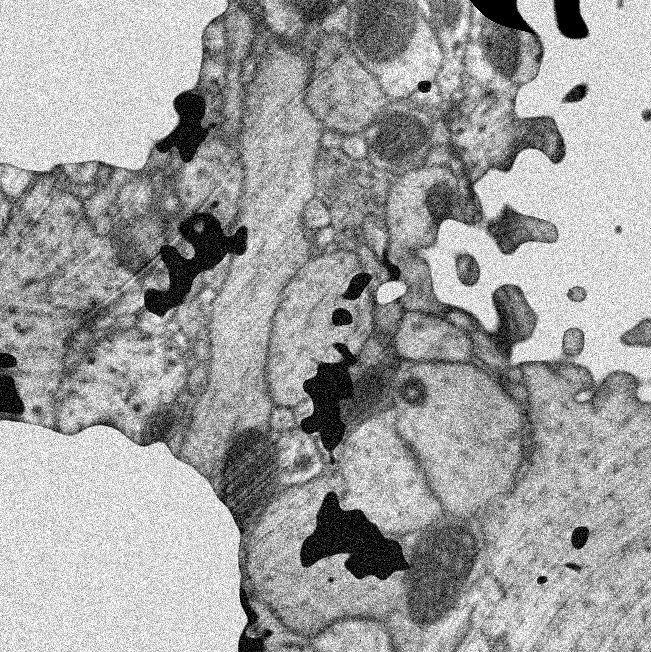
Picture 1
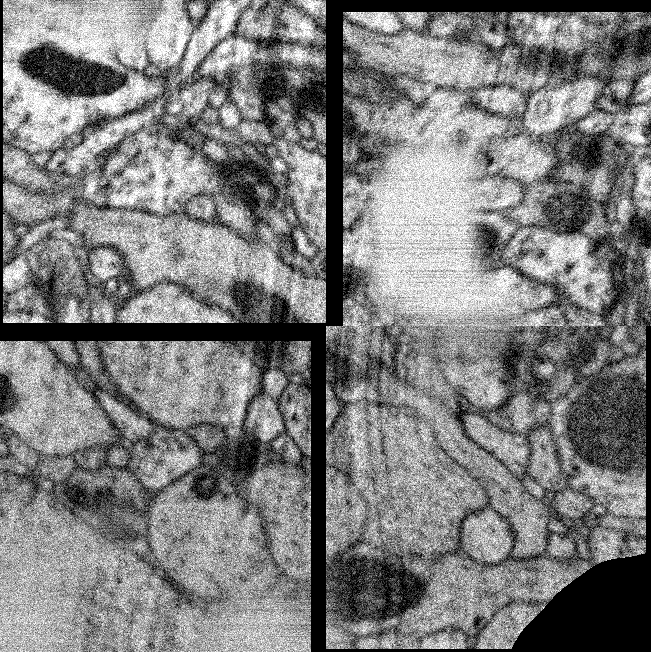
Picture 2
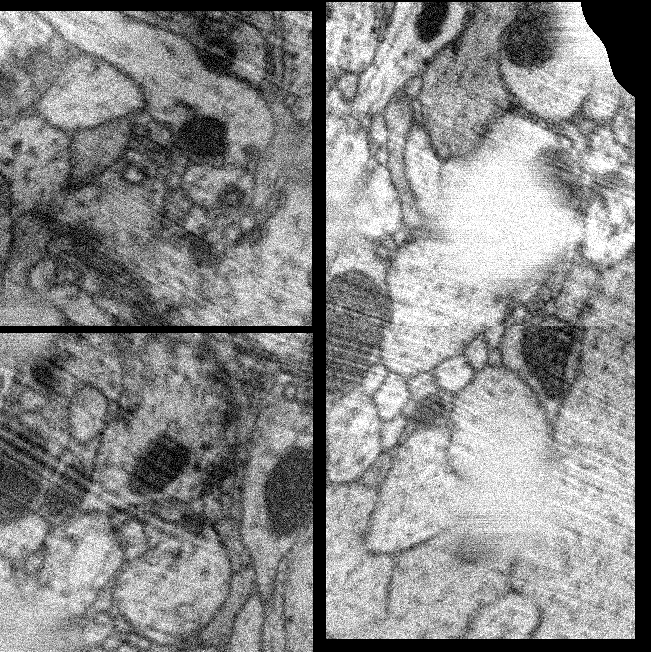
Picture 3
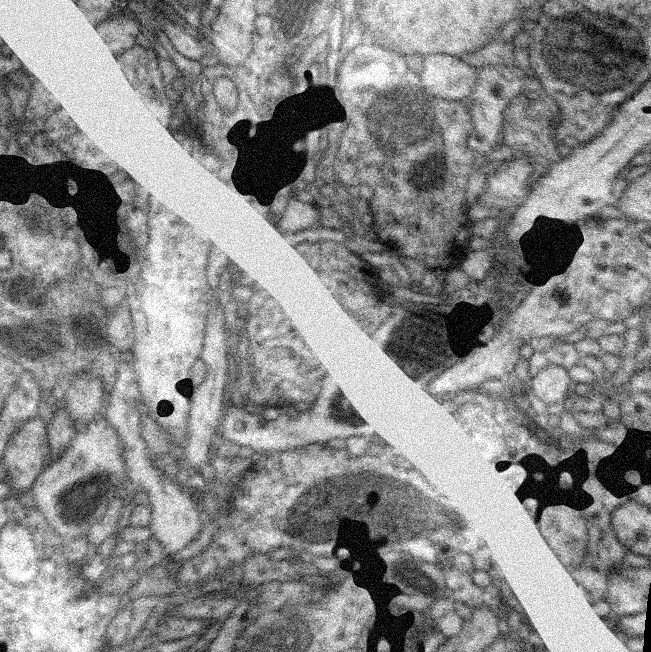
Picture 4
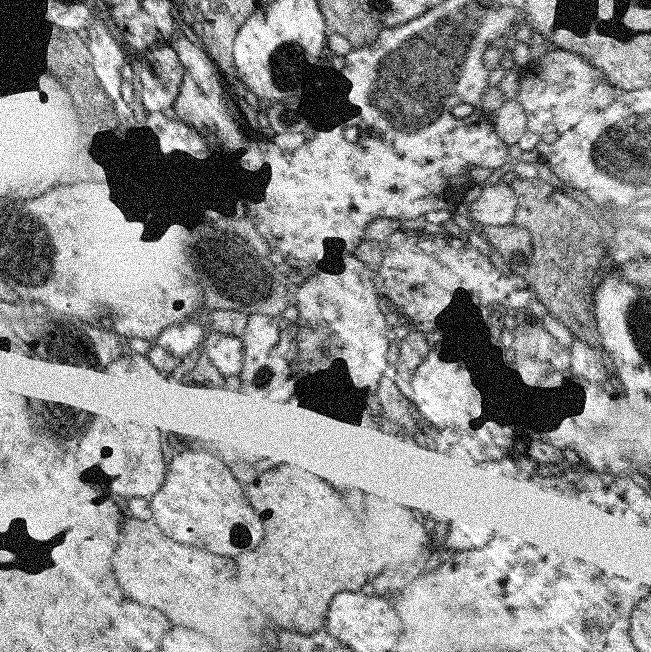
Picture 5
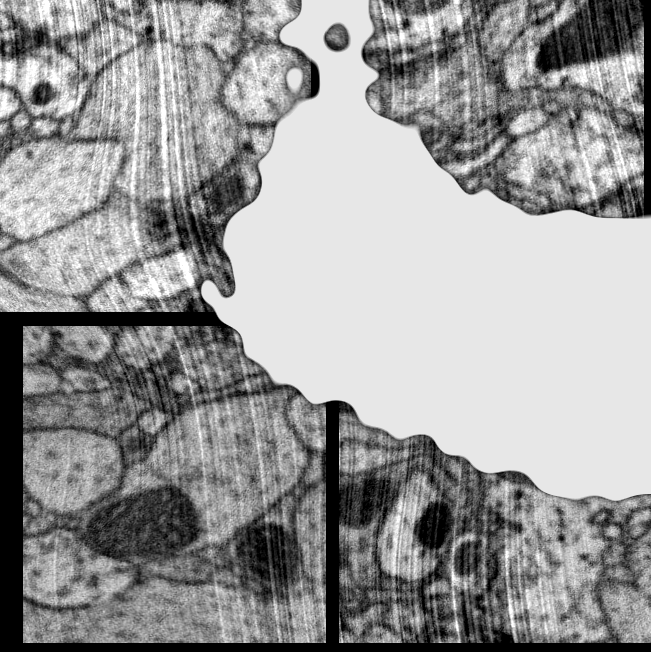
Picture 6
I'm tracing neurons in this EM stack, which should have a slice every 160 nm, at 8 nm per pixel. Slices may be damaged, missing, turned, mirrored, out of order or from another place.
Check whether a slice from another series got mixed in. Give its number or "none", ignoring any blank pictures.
4

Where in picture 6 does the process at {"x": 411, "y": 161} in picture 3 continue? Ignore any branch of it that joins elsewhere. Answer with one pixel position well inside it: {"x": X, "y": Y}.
{"x": 33, "y": 380}

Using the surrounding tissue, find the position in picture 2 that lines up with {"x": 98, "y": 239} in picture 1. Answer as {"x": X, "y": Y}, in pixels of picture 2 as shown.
{"x": 217, "y": 79}

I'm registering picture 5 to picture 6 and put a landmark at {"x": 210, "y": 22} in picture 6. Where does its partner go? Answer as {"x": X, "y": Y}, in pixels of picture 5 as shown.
{"x": 394, "y": 550}

